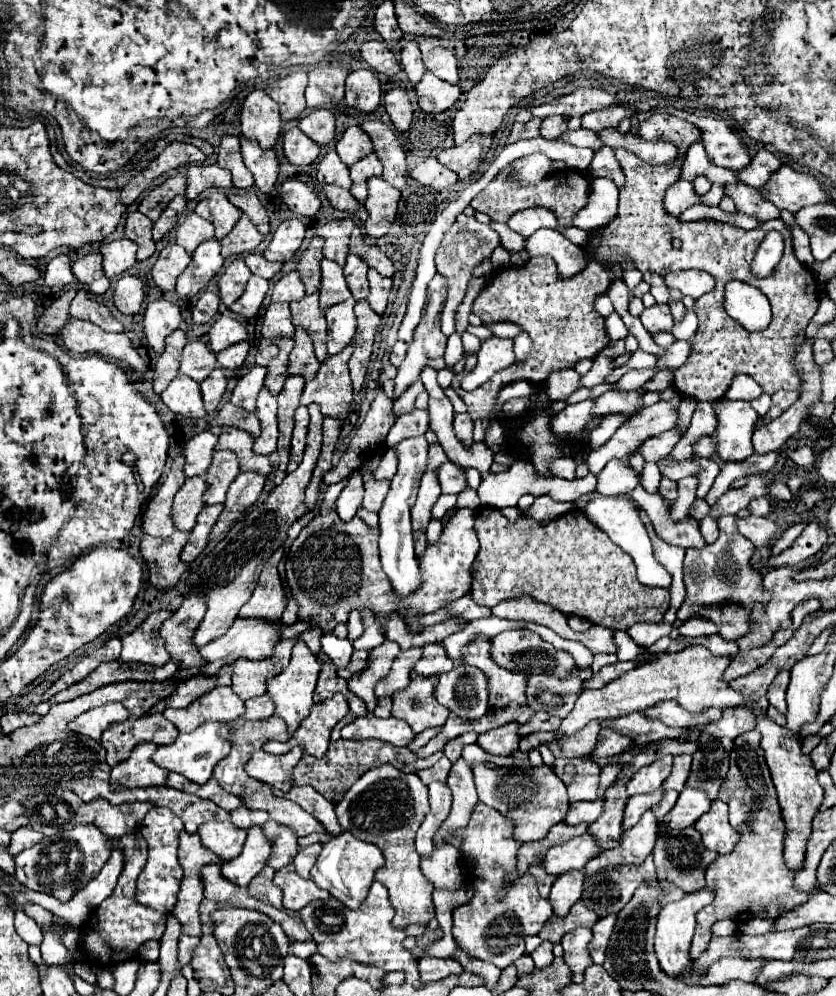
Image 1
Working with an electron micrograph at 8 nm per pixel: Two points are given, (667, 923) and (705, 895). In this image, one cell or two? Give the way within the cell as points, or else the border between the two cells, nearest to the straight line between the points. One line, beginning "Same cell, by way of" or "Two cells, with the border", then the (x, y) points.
Same cell, by way of (688, 907)

